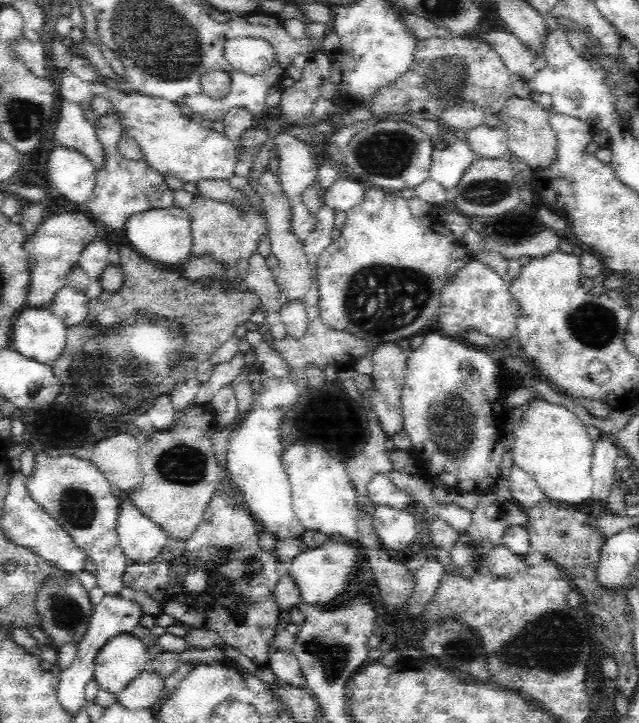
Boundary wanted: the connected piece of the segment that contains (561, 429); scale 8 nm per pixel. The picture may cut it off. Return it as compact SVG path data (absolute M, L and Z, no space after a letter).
M534 398L524 408L524 418L518 424L518 430L514 432L514 446L512 446L512 458L518 470L524 470L530 474L530 478L536 482L540 492L550 502L562 502L562 504L584 504L590 500L592 492L592 456L594 456L594 442L588 436L588 428L584 422L570 410L558 404L550 404L544 398Z

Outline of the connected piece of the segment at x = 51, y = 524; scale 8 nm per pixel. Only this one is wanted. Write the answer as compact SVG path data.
M22 472L14 480L16 482L14 482L12 490L8 490L4 518L2 518L2 526L8 534L8 538L12 542L16 542L18 546L32 550L34 556L40 556L44 562L48 562L50 566L54 566L66 574L84 574L86 562L88 562L88 558L92 558L92 556L88 556L88 550L84 550L84 546L76 544L72 534L68 530L64 530L60 526L60 522L56 518L52 518L52 514L48 514L42 506L38 506L32 500L32 496L28 494L28 478L22 476Z

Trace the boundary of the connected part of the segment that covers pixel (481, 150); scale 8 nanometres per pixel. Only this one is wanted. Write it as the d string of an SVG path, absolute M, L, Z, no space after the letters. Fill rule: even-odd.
M486 124L480 126L478 130L472 130L466 136L466 142L476 154L476 160L498 160L504 156L510 156L506 136L500 126L488 128Z

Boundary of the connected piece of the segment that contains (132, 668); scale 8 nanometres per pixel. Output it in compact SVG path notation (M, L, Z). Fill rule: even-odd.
M120 632L112 636L96 654L94 680L100 690L108 690L114 696L132 684L146 668L146 642Z

